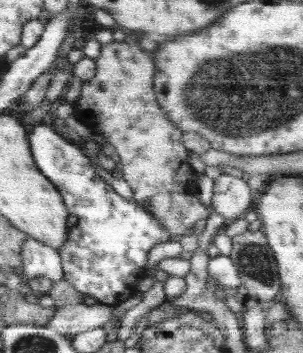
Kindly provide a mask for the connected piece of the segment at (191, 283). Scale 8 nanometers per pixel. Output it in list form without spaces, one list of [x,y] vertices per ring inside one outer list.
[[[197,247],[193,251],[193,255],[189,260],[189,273],[185,277],[182,277],[187,283],[187,291],[181,297],[169,301],[169,305],[189,308],[189,310],[194,310],[197,313],[211,313],[213,317],[223,311],[219,307],[221,305],[221,301],[219,301],[221,297],[220,293],[206,292],[209,277],[207,266],[210,259],[208,254],[200,247]]]

